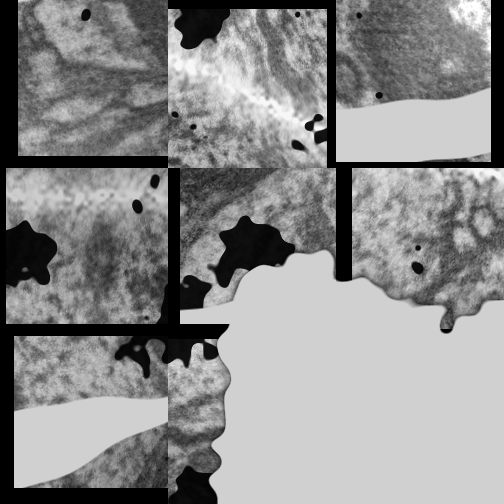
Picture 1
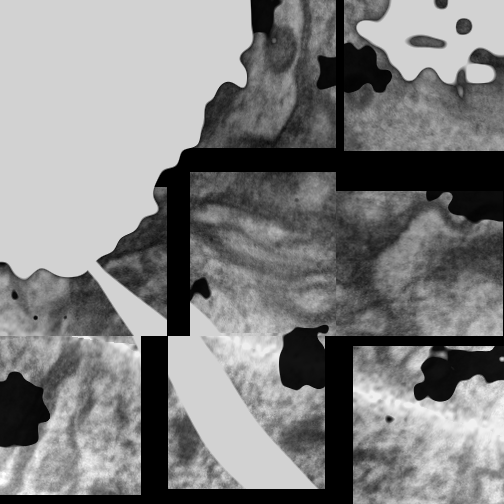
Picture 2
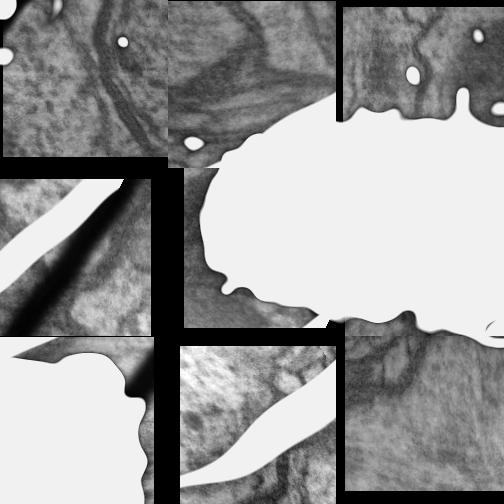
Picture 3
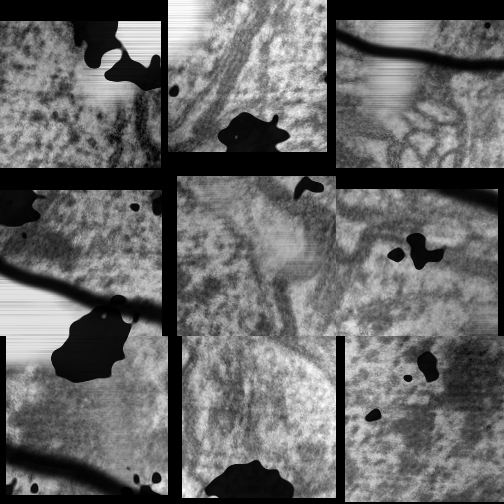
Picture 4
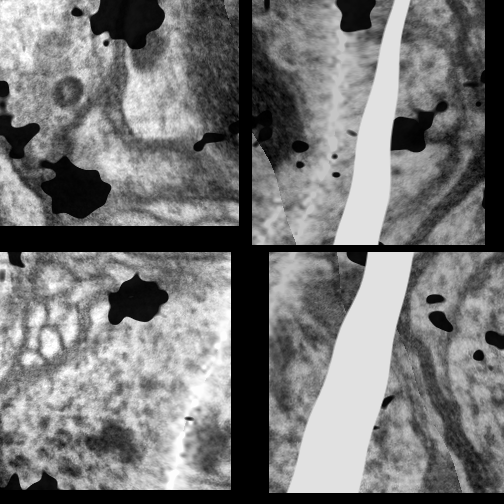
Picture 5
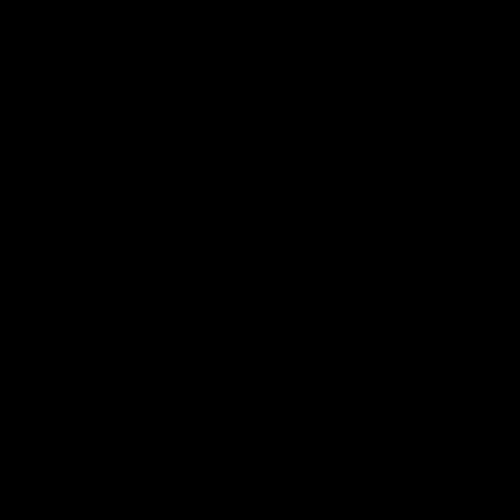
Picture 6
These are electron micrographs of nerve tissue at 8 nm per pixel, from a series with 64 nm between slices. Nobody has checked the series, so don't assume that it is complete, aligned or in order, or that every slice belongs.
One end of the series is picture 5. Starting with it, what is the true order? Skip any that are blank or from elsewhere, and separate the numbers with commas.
5, 2, 1, 4, 3

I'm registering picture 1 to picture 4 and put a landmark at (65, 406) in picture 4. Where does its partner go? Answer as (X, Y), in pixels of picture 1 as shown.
(428, 31)

